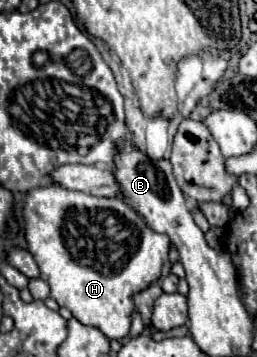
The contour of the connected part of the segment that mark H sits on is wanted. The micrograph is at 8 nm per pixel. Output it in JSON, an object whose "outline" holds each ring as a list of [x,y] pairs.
{"outline":[[[48,185],[48,187],[36,187],[32,191],[26,193],[24,197],[24,237],[26,237],[26,247],[32,253],[32,257],[36,259],[38,267],[40,267],[40,279],[44,279],[50,285],[50,297],[60,305],[66,307],[78,321],[82,321],[84,325],[94,325],[100,327],[100,331],[108,337],[108,339],[124,339],[128,335],[130,329],[130,319],[132,319],[132,311],[136,309],[132,303],[132,295],[146,289],[150,283],[158,281],[160,277],[160,269],[164,265],[164,259],[168,257],[168,249],[170,249],[170,239],[166,235],[160,235],[156,231],[152,231],[150,227],[146,227],[146,223],[142,221],[142,217],[138,213],[134,213],[128,203],[124,203],[118,197],[94,197],[94,195],[86,195],[82,191],[70,191],[64,189],[60,185]]]}

